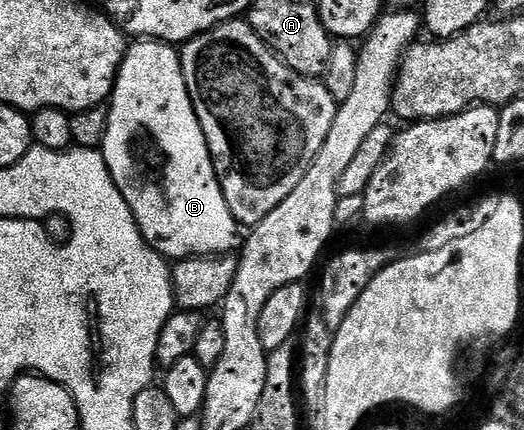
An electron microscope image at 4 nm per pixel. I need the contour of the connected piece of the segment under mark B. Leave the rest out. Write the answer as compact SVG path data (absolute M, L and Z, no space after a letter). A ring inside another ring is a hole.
M134 40L126 48L121 68L117 70L107 112L109 122L103 146L105 162L127 207L131 207L145 242L166 259L232 254L239 245L239 226L227 207L227 199L223 199L207 139L183 79L178 50L163 41Z

